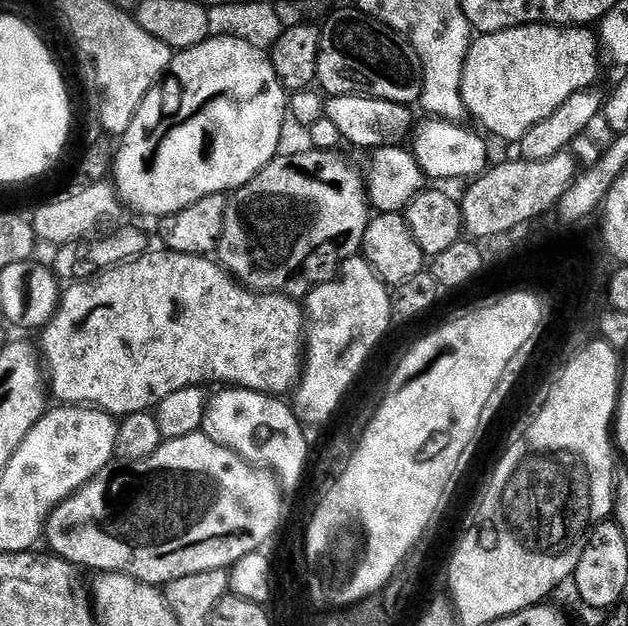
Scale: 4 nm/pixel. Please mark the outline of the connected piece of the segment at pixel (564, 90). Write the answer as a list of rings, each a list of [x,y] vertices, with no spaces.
[[[526,24],[506,28],[500,32],[484,32],[476,35],[467,52],[461,94],[470,119],[480,120],[489,131],[503,140],[518,142],[537,122],[549,118],[575,92],[586,92],[599,76],[601,40],[590,27],[560,26],[557,24]]]

